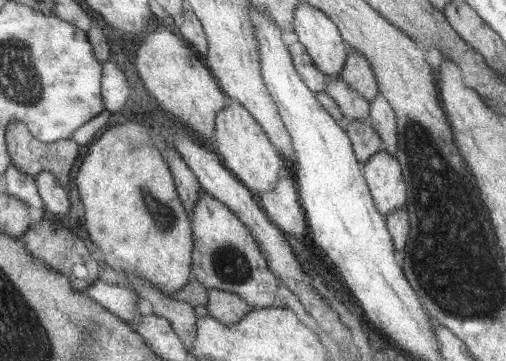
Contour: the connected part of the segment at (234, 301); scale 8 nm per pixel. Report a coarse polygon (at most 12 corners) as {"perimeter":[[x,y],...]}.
{"perimeter":[[208,290],[206,308],[224,324],[240,324],[250,312],[238,294]]}

